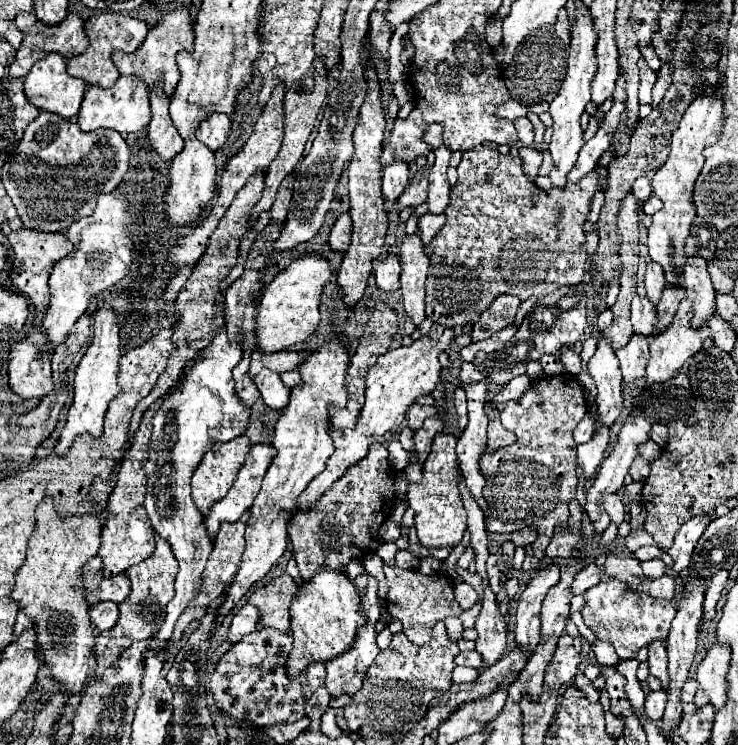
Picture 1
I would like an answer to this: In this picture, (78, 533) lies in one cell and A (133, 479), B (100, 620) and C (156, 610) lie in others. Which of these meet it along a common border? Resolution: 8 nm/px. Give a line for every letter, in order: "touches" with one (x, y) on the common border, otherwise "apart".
A: touches (110, 492)
B: touches (90, 618)
C: touches (94, 645)

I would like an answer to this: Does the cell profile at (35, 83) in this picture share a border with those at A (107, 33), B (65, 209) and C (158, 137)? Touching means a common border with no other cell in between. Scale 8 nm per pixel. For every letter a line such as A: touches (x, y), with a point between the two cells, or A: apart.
A: touches (73, 75)
B: touches (57, 115)
C: apart

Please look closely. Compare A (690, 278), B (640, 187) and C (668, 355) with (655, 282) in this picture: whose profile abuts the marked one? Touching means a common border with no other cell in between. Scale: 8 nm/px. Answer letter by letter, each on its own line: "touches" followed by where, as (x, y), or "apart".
A: apart
B: apart
C: apart

